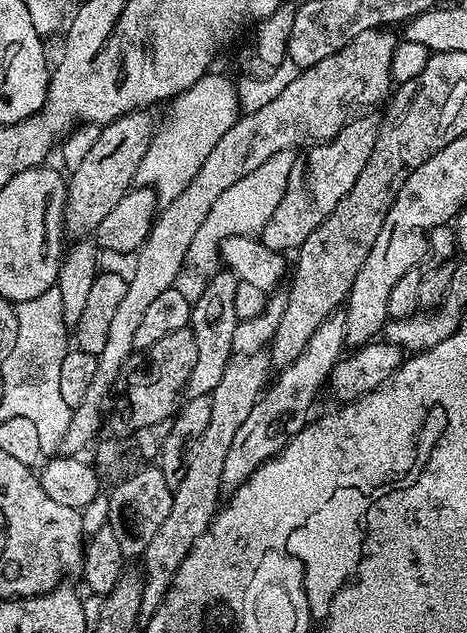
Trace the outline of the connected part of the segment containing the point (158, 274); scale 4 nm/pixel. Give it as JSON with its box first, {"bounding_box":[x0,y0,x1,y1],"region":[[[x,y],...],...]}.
{"bounding_box":[61,29,396,457],"region":[[[375,29],[360,33],[360,37],[344,45],[344,49],[332,53],[332,57],[324,57],[324,61],[316,61],[316,65],[299,70],[295,79],[289,81],[284,91],[268,105],[239,114],[228,133],[216,141],[216,149],[204,157],[204,165],[200,165],[196,177],[192,177],[188,186],[157,212],[150,232],[136,251],[138,260],[134,263],[134,272],[126,279],[126,292],[110,322],[108,342],[97,355],[98,364],[92,385],[88,385],[84,401],[79,407],[73,408],[68,433],[64,433],[61,445],[61,450],[67,456],[74,457],[82,453],[97,437],[102,427],[102,406],[110,391],[112,395],[115,390],[118,374],[127,359],[135,354],[136,329],[144,313],[152,301],[160,297],[160,293],[179,282],[178,274],[182,266],[188,263],[192,237],[200,233],[200,225],[204,225],[208,213],[212,213],[212,205],[216,205],[220,193],[224,193],[224,189],[232,189],[236,181],[248,177],[252,169],[260,169],[260,165],[264,165],[264,161],[270,157],[275,157],[276,153],[327,143],[336,137],[336,133],[340,133],[348,120],[367,109],[374,109],[382,98],[385,100],[391,94],[396,39],[386,31],[389,30]]]}

